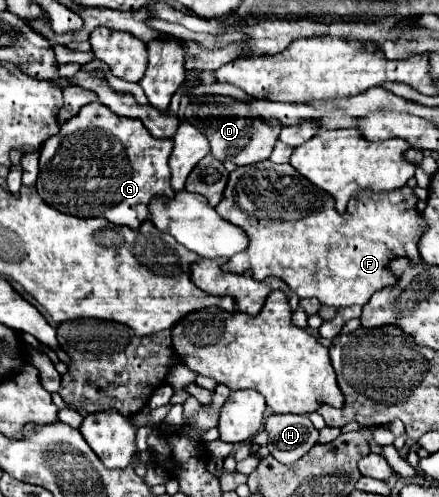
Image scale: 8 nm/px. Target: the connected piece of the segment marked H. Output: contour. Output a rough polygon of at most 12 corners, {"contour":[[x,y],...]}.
{"contour":[[269,415],[269,451],[295,463],[317,443],[307,415]]}

